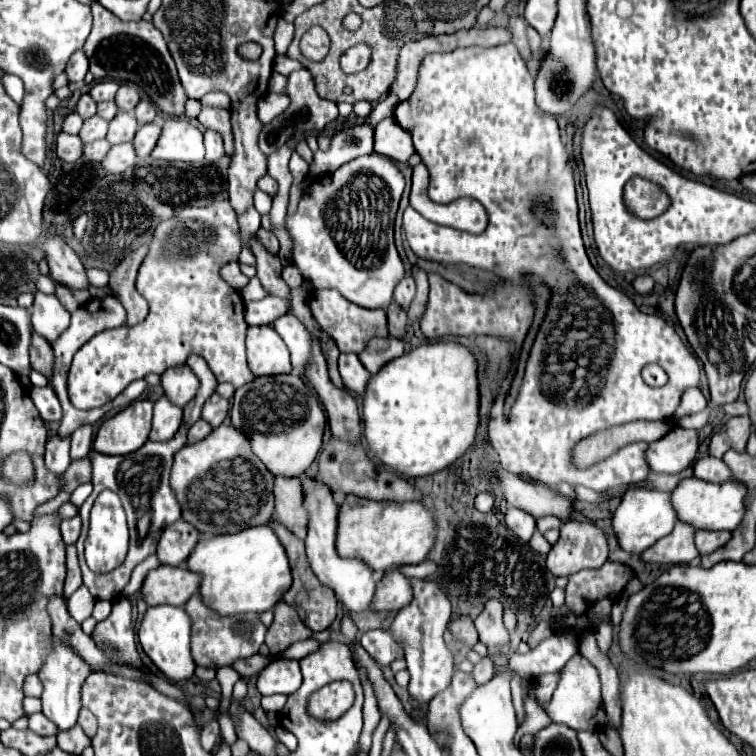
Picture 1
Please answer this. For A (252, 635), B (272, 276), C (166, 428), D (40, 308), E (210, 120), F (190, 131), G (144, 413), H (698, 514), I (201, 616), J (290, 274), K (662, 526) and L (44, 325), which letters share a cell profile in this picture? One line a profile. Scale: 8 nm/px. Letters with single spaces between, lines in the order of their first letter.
A I
B
C
D L
E
F
G
H
J
K

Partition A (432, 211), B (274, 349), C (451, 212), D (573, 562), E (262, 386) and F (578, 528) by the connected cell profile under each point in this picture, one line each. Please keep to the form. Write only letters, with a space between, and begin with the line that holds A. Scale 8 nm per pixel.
A C
B
D F
E

